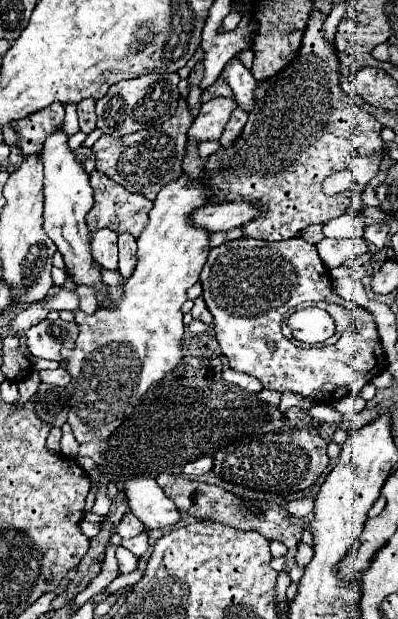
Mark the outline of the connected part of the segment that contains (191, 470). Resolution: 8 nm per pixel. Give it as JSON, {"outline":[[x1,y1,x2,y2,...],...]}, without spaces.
{"outline":[[200,457,192,463,188,463,184,469,182,469,186,475,190,477,200,477,200,475,206,475,208,471,212,471,212,457]]}

